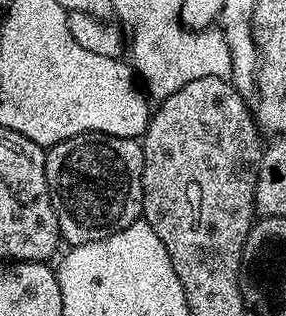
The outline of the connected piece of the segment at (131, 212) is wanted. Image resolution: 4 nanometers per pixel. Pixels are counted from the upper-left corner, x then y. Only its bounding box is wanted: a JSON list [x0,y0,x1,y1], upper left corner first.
[45,134,143,247]

